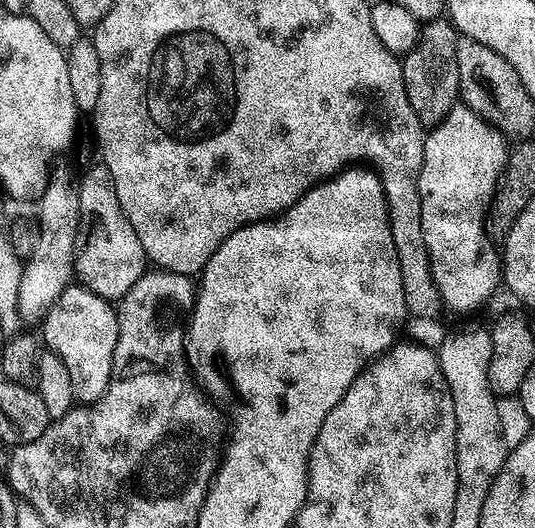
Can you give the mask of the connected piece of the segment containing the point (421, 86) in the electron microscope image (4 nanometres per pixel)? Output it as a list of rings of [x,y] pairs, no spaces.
[[[450,19],[428,20],[420,27],[419,41],[413,46],[413,50],[402,57],[405,94],[409,98],[409,106],[413,106],[424,129],[430,130],[440,124],[445,114],[449,114],[449,110],[453,110],[460,99],[457,70],[457,46],[460,39]]]

